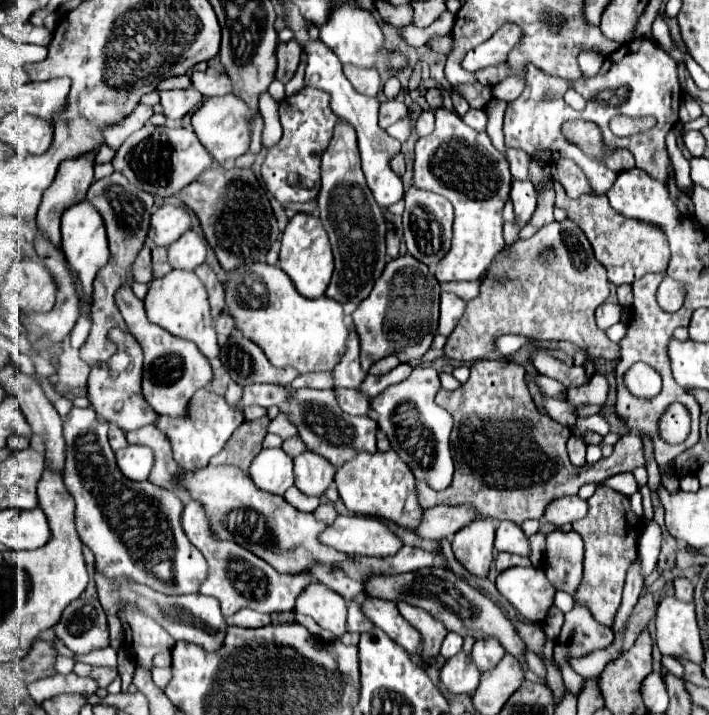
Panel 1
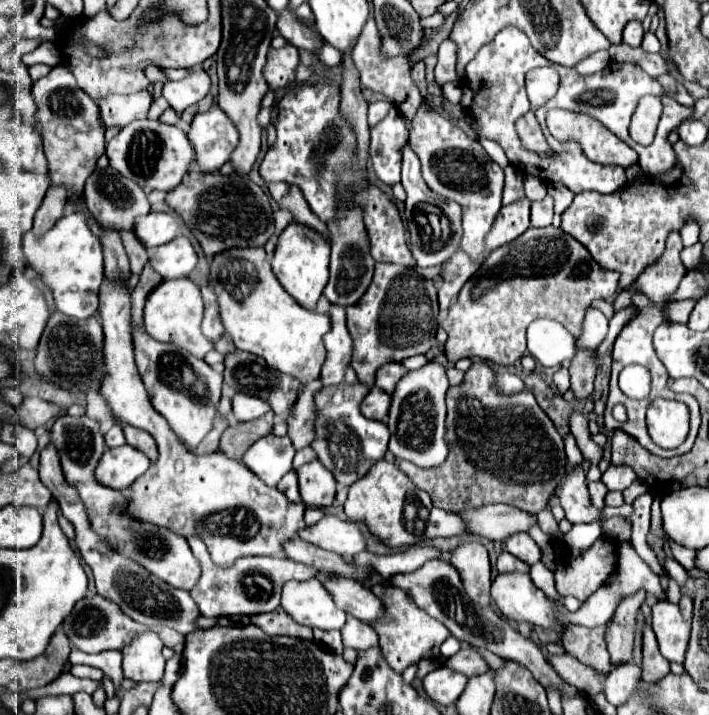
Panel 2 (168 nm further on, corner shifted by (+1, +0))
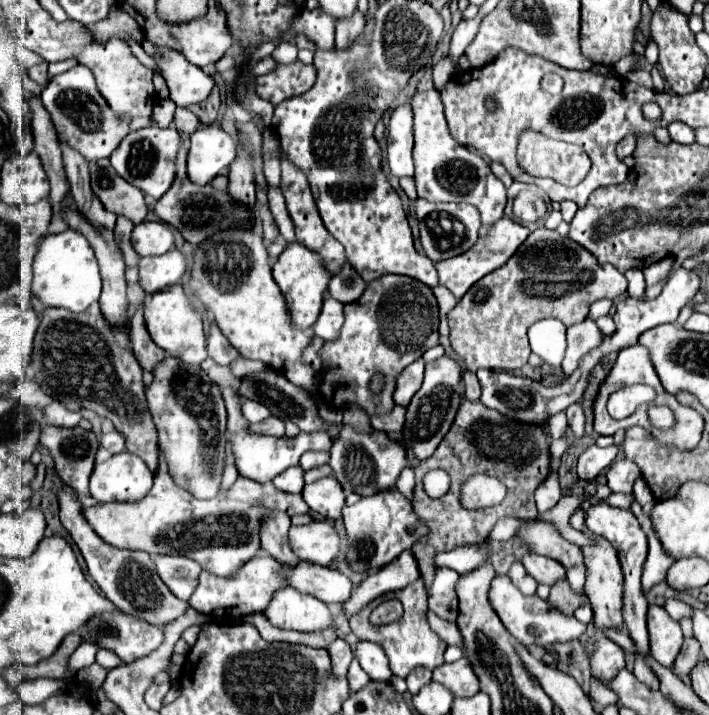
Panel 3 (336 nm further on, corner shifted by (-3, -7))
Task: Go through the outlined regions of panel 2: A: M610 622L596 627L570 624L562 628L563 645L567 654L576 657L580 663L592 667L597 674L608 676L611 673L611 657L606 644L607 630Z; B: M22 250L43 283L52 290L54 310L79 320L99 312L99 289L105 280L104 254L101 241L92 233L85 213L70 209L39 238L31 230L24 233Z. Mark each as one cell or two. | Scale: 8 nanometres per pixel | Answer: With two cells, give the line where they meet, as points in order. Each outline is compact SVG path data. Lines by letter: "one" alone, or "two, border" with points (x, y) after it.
A: one
B: one

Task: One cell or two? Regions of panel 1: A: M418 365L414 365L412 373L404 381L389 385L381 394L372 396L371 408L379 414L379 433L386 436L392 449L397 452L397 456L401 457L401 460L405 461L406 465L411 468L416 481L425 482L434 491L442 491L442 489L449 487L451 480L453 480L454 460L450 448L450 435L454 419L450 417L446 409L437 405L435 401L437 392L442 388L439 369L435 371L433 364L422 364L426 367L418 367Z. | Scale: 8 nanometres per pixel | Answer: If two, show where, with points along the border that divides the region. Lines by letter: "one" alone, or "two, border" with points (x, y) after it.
A: one

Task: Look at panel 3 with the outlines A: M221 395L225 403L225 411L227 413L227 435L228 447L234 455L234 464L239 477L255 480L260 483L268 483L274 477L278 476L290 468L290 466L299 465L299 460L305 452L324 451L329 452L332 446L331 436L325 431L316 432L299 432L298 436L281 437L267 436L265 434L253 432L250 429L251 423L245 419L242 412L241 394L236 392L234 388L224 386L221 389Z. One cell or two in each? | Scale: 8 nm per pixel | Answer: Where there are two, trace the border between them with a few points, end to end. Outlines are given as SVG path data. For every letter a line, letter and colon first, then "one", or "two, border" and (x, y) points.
A: one

